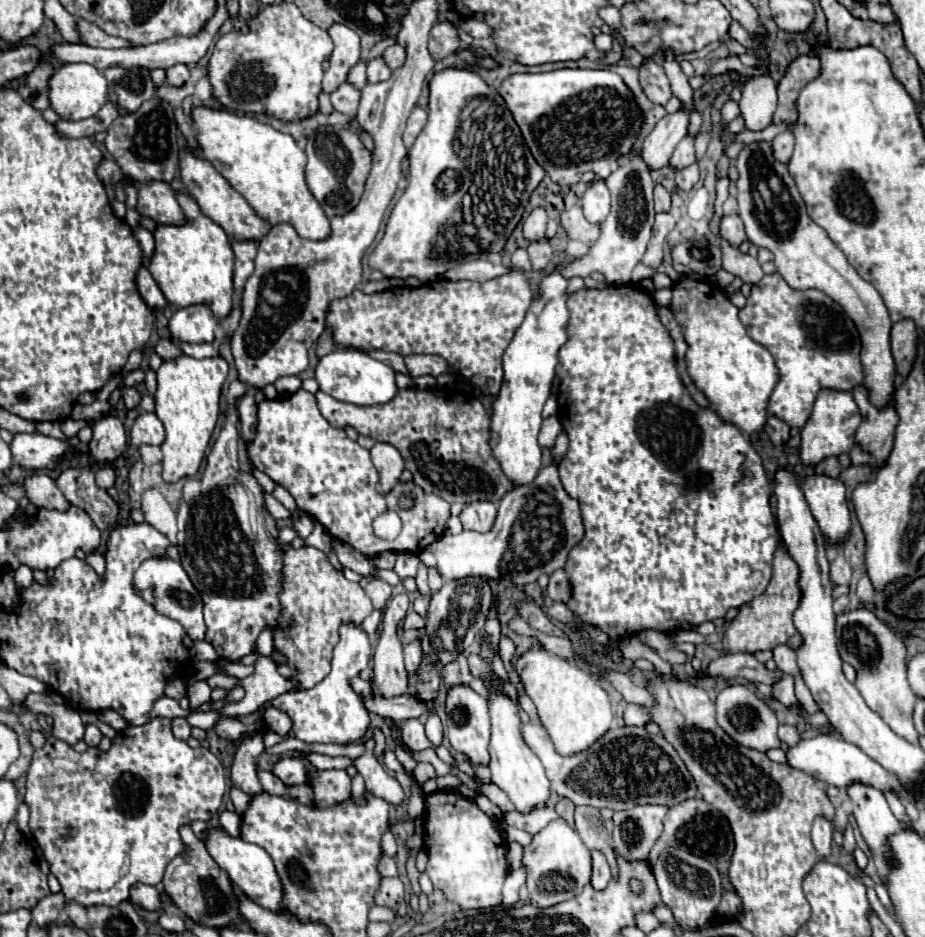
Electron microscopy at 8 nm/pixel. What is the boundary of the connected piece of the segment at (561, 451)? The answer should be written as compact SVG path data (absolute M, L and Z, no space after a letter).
M560 432L558 438L556 438L556 444L554 444L554 450L552 450L554 464L558 464L562 460L562 456L566 454L566 450L568 450L568 436L564 432Z

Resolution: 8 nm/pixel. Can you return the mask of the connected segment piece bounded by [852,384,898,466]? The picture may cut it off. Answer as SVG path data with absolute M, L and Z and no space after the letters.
M864 384L854 386L852 394L862 412L862 424L856 430L856 444L860 444L864 450L876 456L882 466L892 450L894 430L898 424L898 412L894 408L894 402L876 408L870 402L870 392Z

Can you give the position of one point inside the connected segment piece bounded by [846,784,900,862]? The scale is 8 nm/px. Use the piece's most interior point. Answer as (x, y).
(875, 819)

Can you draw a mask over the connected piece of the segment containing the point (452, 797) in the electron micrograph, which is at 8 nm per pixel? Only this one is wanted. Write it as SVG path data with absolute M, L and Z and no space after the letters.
M440 790L426 796L424 822L424 846L428 854L426 874L434 888L440 888L444 896L462 910L502 904L502 886L508 874L508 862L506 838L502 836L498 822L462 794Z

